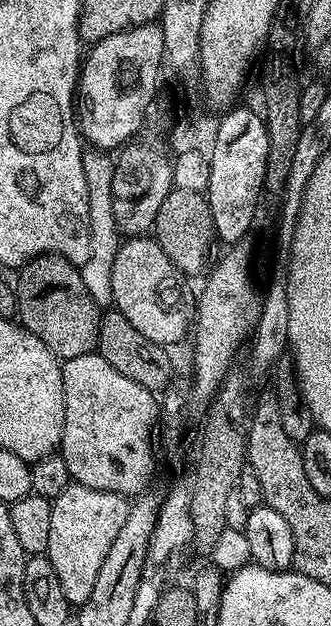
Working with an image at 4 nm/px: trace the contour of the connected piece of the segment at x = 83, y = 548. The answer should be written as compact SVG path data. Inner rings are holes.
M70 483L63 495L52 502L51 531L45 553L51 567L55 567L55 575L59 575L63 595L67 595L70 606L79 607L87 603L87 599L91 599L91 590L95 588L99 567L103 567L103 559L107 559L111 543L115 543L123 523L127 523L131 501L123 493L99 491L95 487Z

